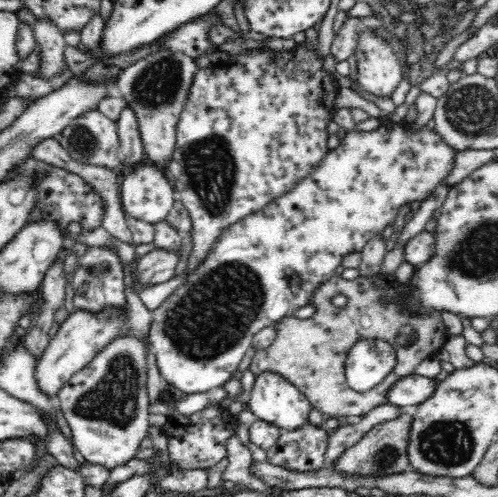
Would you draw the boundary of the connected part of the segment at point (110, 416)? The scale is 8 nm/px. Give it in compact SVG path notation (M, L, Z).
M130 335L127 339L116 339L110 342L94 357L94 360L76 372L70 382L59 393L61 407L63 408L66 422L68 422L73 435L73 442L77 450L90 464L103 466L114 470L116 466L128 464L136 458L136 452L146 438L150 422L150 404L147 390L147 368L144 357L144 343Z

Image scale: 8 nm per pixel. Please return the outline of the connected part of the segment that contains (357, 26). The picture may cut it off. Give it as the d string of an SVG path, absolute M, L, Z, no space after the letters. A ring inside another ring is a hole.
M365 17L350 19L344 22L342 30L334 37L331 56L336 63L347 61L354 54L358 33L366 27L370 29L382 28L382 17Z

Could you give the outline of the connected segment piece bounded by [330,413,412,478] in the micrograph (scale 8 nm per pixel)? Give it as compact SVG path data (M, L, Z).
M402 414L398 420L378 424L362 440L349 448L338 460L335 460L330 469L345 474L345 476L373 476L382 478L404 471L411 470L407 457L407 444L409 439L410 415Z

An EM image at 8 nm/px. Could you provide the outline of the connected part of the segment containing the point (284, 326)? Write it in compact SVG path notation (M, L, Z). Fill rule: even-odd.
M358 275L353 280L346 280L341 276L330 278L326 284L322 284L314 296L312 296L312 305L317 311L309 319L300 319L298 317L286 317L279 322L275 330L275 339L266 350L258 350L255 352L250 363L250 372L256 377L266 372L279 374L284 380L293 384L298 391L306 396L312 407L317 408L319 412L330 414L332 417L337 416L362 416L366 411L372 410L375 406L388 402L390 390L395 386L396 382L404 376L414 373L416 366L425 358L436 356L443 348L444 342L448 336L448 329L444 325L440 312L434 312L430 316L410 316L395 304L387 304L385 300L391 297L396 291L405 291L403 283L397 283L392 275L389 276L390 284L386 289L374 289L372 287L371 278L364 278ZM341 294L347 298L346 306L342 308L334 305L334 296ZM363 338L377 338L389 342L396 349L396 366L392 373L385 378L384 382L378 384L369 392L360 394L354 393L347 385L345 379L345 360L349 353L350 347L356 344L358 340Z

